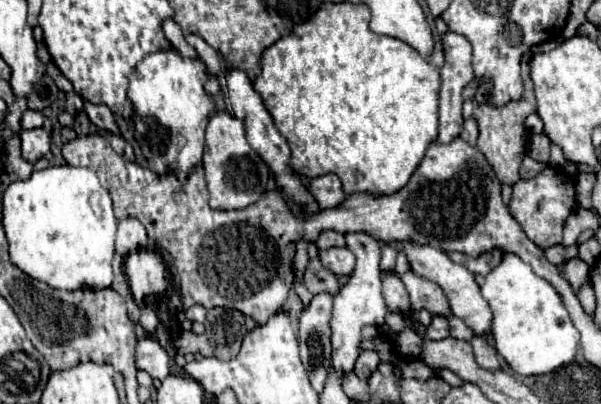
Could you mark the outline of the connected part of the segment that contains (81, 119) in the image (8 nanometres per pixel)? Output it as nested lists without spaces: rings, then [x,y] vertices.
[[[84,112],[76,114],[74,130],[76,130],[76,134],[96,134],[96,132],[98,132],[98,128],[88,120],[88,116],[86,116]]]

